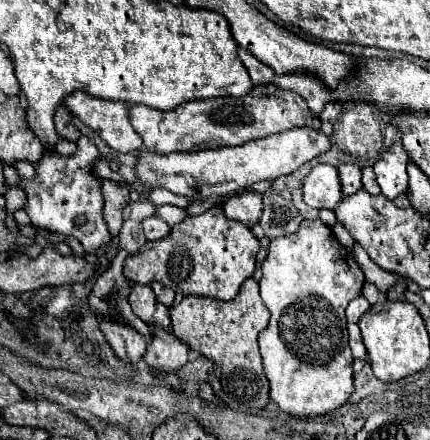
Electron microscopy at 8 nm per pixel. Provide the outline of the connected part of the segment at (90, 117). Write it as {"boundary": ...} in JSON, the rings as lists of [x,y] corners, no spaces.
{"boundary":[[[76,90],[64,98],[68,110],[90,126],[112,150],[136,152],[142,148],[142,138],[136,134],[128,120],[128,104],[104,100]]]}

